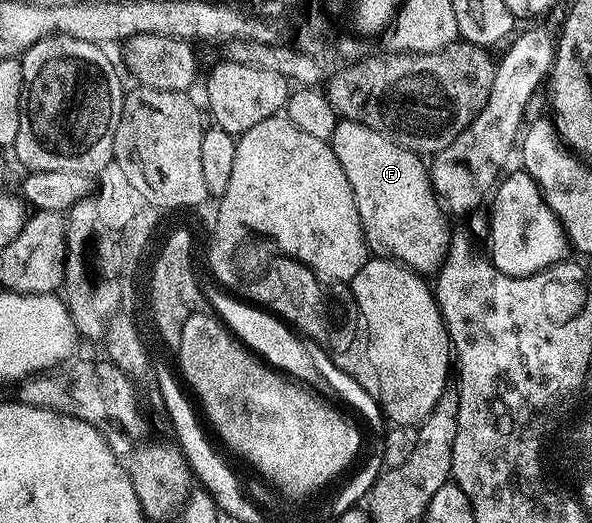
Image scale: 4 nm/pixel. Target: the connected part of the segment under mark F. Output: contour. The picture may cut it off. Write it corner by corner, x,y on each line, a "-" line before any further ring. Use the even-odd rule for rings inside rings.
348,119
336,122
329,142
333,153
337,153
337,161
341,161
341,169
345,169
345,177
349,177
349,185
357,201
357,213
361,217
363,236
367,238
368,252
375,257
396,260
412,271
434,272
447,256
449,226
448,216
431,187
432,178
424,160
389,137

